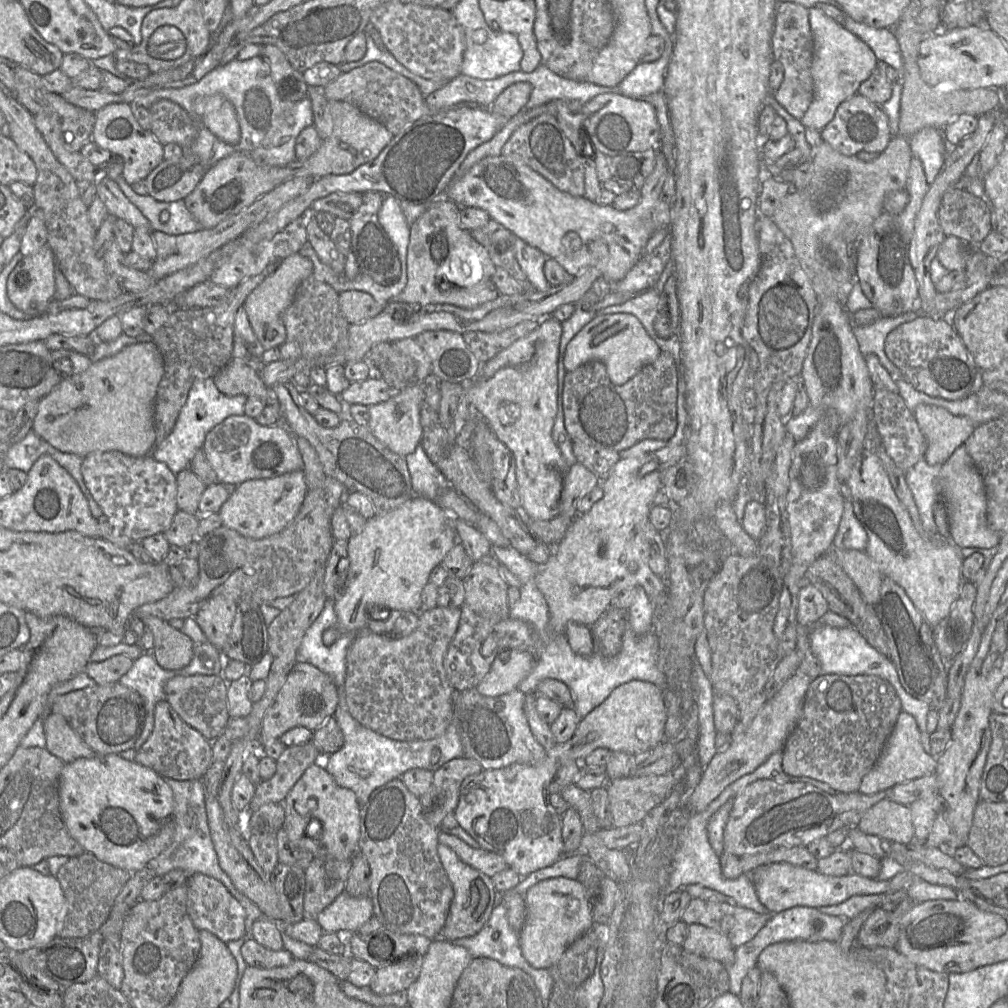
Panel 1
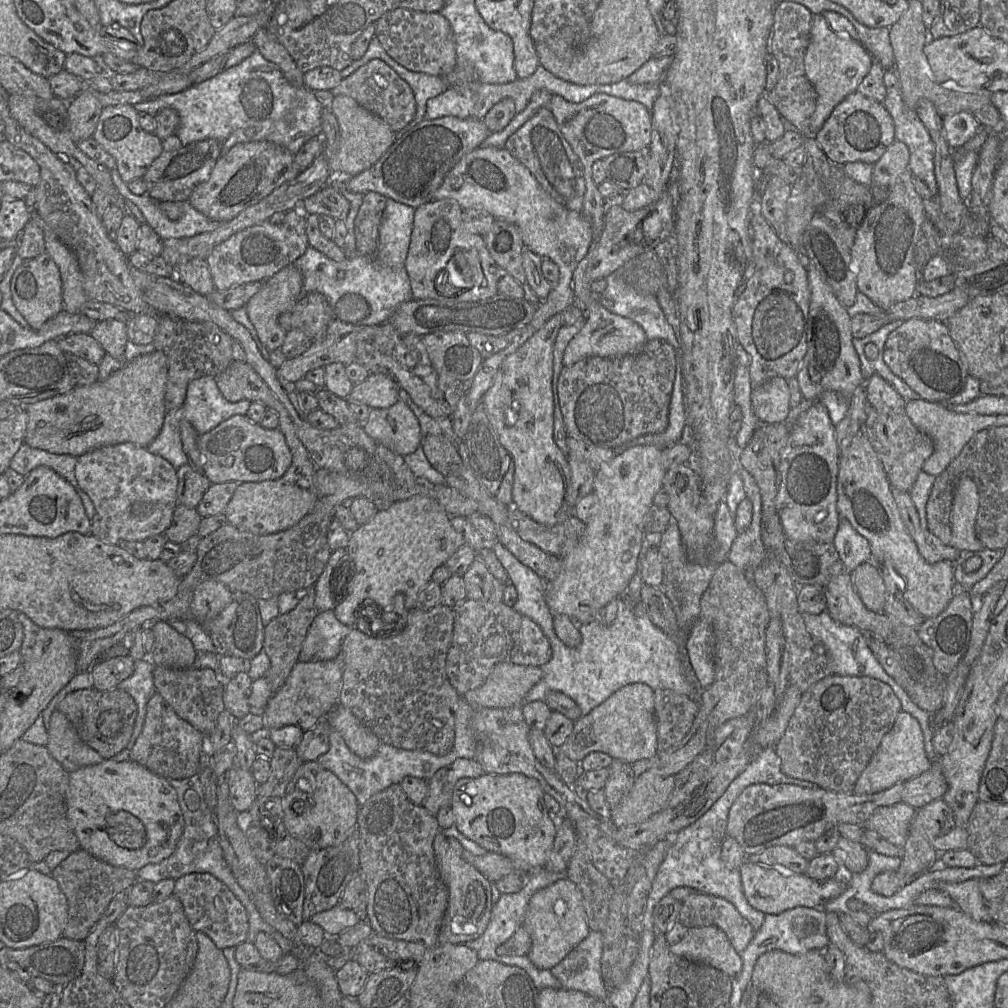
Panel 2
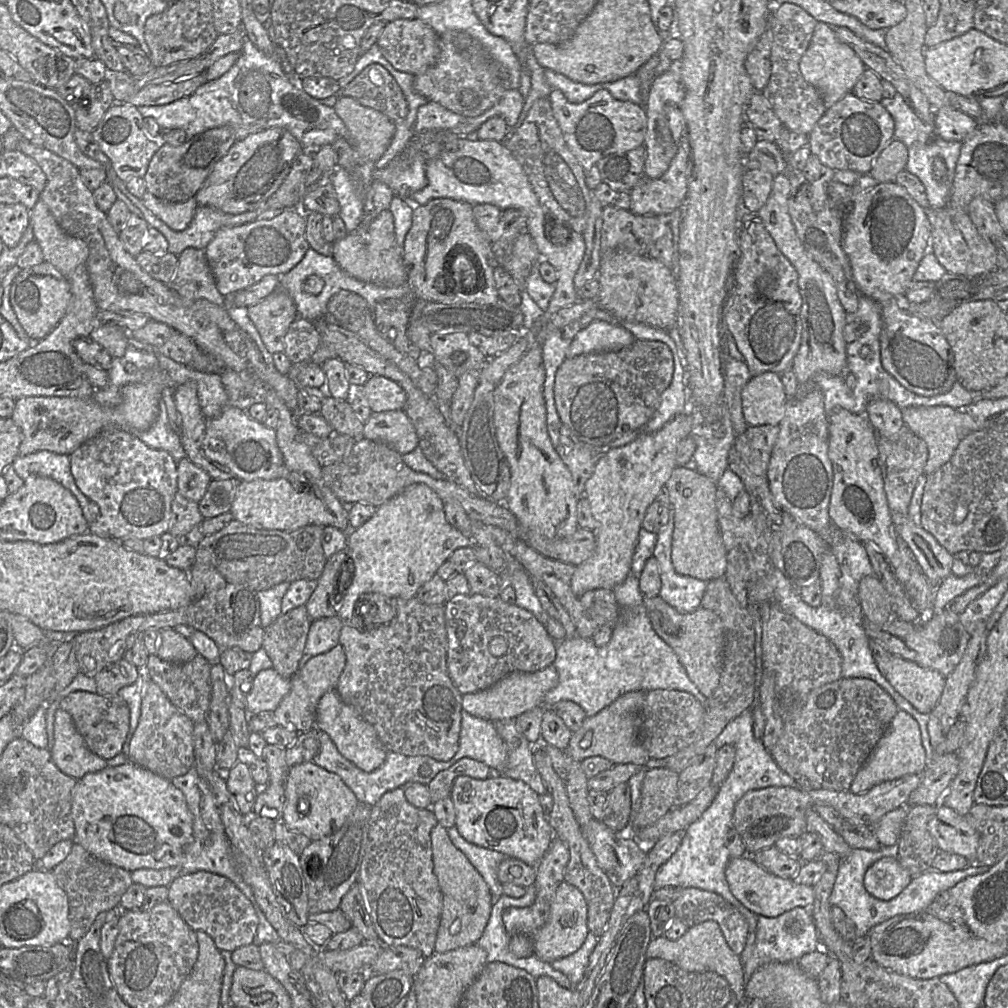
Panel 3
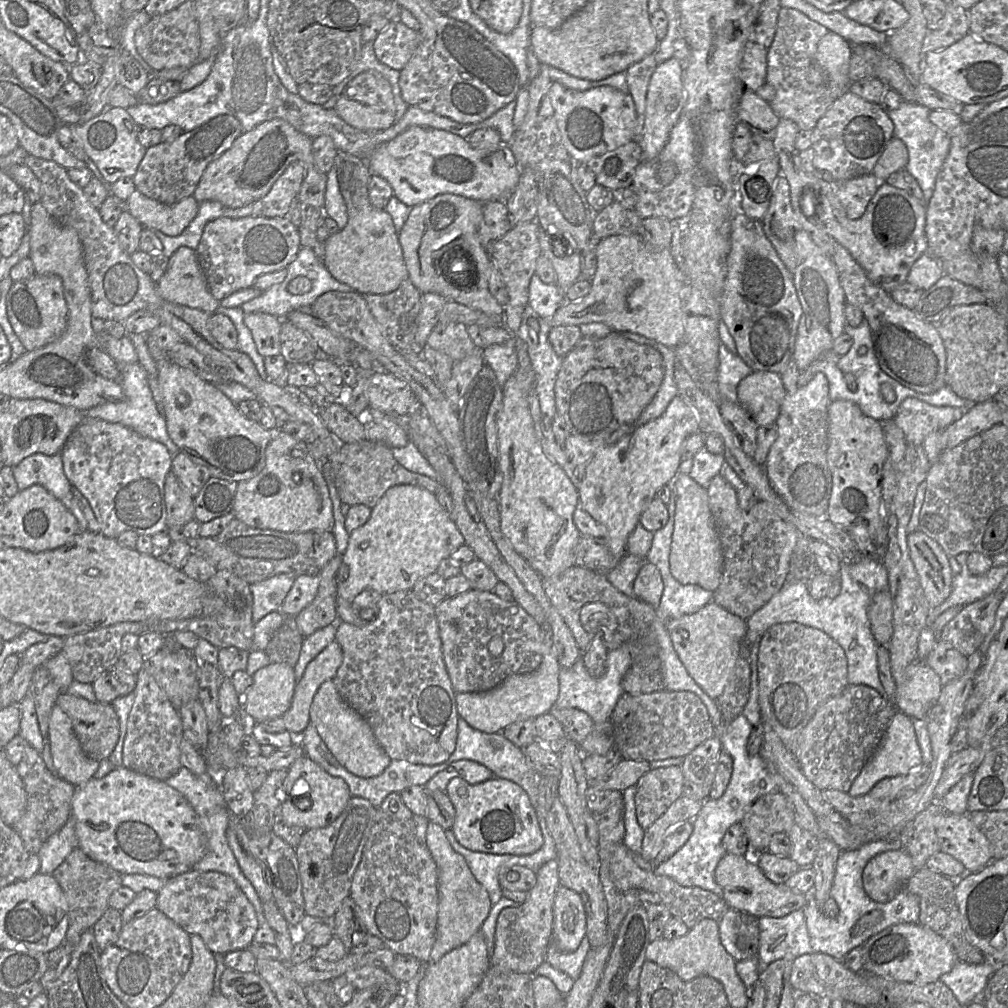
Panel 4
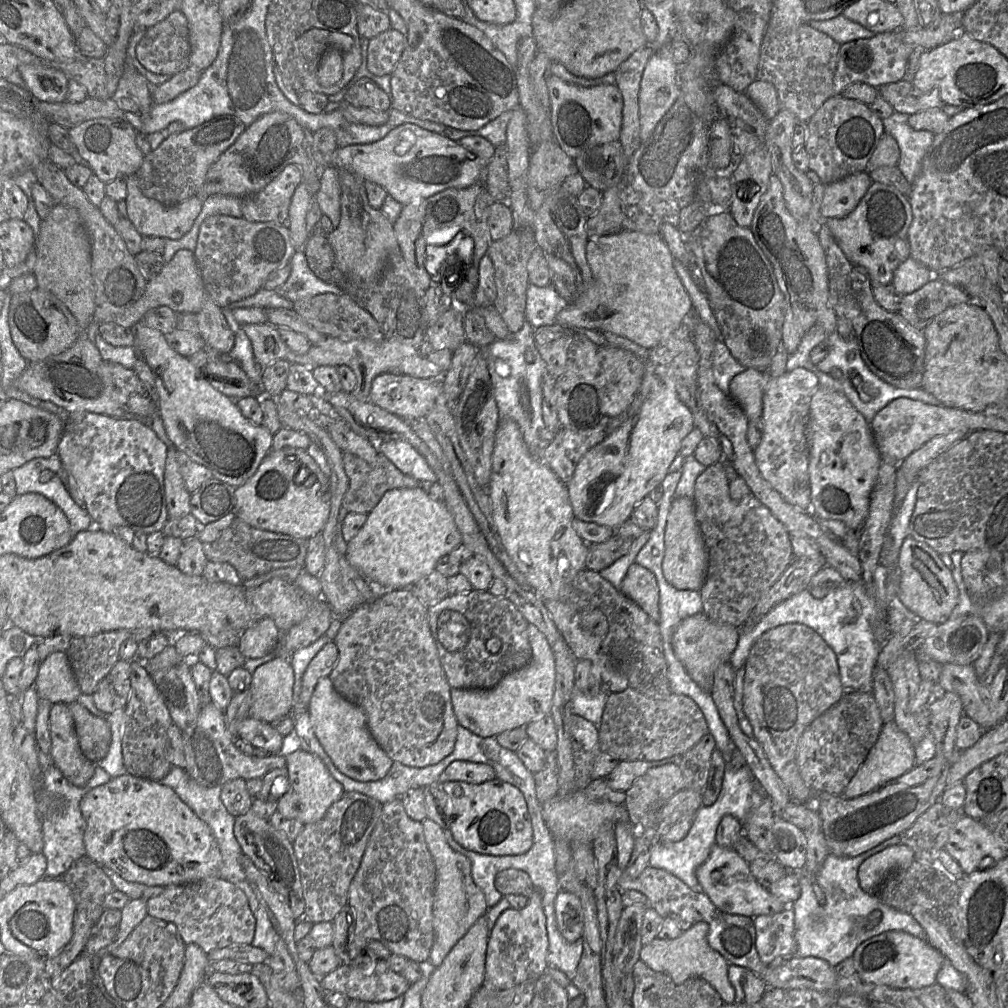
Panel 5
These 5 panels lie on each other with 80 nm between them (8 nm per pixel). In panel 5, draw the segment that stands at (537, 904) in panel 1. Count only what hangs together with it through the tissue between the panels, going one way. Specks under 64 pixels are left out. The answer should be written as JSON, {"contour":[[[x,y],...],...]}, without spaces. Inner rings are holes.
{"contour":[[[560,890],[555,900],[558,929],[567,942],[582,938],[584,932],[583,908],[580,898],[574,893]]]}

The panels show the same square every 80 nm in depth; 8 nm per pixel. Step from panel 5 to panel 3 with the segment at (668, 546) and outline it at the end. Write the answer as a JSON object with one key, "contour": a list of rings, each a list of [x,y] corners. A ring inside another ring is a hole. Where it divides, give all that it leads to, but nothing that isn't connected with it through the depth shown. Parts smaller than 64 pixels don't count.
{"contour":[[[677,465],[665,486],[674,509],[672,563],[677,573],[710,582],[724,577],[727,552],[718,524],[716,508],[718,482],[694,469]]]}

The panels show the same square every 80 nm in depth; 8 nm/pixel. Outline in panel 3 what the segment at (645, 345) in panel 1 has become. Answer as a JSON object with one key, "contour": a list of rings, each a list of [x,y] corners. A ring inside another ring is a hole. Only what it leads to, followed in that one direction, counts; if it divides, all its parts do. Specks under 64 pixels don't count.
{"contour":[[[594,321],[576,335],[566,357],[569,359],[581,354],[618,351],[632,345],[635,340],[635,336],[622,324]]]}

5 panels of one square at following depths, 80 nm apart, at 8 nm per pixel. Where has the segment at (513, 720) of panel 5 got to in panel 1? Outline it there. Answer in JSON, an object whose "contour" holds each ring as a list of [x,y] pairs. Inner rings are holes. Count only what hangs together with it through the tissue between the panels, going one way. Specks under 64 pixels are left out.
{"contour":[[[502,651],[493,661],[489,672],[476,687],[484,696],[497,697],[518,689],[518,685],[535,666],[535,657],[525,651]]]}

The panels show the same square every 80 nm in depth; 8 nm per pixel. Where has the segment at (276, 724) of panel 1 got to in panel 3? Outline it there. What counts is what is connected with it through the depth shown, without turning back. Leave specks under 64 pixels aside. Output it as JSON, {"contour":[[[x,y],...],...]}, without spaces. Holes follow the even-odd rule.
{"contour":[[[338,643],[329,651],[313,656],[302,668],[298,669],[290,679],[290,691],[272,712],[278,726],[291,727],[298,733],[313,729],[316,724],[318,701],[327,691],[336,689],[345,662],[344,648]]]}

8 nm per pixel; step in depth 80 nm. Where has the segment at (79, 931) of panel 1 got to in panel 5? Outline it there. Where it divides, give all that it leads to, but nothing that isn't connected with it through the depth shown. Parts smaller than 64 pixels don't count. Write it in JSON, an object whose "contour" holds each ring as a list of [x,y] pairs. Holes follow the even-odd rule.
{"contour":[[[85,855],[75,861],[61,879],[70,889],[76,909],[84,909],[95,924],[104,911],[105,896],[115,890],[105,869]]]}

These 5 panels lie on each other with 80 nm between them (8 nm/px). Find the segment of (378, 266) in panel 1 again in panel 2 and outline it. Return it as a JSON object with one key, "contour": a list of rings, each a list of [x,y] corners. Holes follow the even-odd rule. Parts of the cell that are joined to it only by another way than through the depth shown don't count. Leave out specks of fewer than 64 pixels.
{"contour":[[[369,191],[354,221],[356,251],[359,255],[377,259],[380,250],[379,228],[386,207],[387,197]]]}

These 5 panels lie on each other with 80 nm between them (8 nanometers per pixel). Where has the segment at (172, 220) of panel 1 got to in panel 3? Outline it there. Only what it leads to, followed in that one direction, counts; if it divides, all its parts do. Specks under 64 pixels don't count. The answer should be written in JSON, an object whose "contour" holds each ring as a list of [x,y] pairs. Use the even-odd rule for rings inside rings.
{"contour":[[[110,165],[103,166],[105,168],[108,181],[111,182],[114,187],[118,187],[122,193],[124,193],[132,201],[132,203],[141,210],[148,225],[158,230],[167,240],[167,252],[175,255],[179,255],[187,248],[205,249],[209,242],[214,238],[216,232],[221,228],[239,226],[258,220],[257,211],[246,211],[241,214],[228,214],[211,206],[198,206],[192,221],[186,229],[182,231],[172,230],[167,224],[156,217],[148,208],[146,208],[141,198],[134,196],[127,190],[125,182],[119,179]]]}

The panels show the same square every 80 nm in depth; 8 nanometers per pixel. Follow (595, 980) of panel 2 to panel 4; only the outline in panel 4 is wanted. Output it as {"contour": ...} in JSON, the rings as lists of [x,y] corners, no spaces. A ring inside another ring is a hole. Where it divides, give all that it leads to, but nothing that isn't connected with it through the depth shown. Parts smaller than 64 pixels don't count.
{"contour":[[[586,936],[583,937],[577,950],[570,953],[563,952],[554,943],[550,943],[546,953],[546,961],[576,981],[582,972],[585,958],[590,949],[591,946]]]}

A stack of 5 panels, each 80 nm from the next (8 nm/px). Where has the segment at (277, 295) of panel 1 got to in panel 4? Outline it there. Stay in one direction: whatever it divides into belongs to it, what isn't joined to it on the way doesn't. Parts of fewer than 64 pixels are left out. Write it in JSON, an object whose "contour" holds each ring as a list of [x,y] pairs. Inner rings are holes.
{"contour":[[[244,313],[244,322],[251,331],[257,351],[262,357],[281,354],[282,321],[283,318],[271,314]]]}

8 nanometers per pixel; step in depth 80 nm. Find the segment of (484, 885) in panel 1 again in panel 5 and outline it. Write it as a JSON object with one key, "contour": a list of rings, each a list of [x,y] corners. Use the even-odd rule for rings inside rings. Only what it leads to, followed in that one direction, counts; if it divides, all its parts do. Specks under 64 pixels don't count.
{"contour":[[[425,819],[422,824],[425,841],[435,862],[437,873],[433,900],[434,942],[428,961],[434,967],[438,967],[457,942],[478,918],[487,913],[489,908],[483,891],[473,881],[471,861],[468,857],[450,847],[444,830],[433,820]]]}

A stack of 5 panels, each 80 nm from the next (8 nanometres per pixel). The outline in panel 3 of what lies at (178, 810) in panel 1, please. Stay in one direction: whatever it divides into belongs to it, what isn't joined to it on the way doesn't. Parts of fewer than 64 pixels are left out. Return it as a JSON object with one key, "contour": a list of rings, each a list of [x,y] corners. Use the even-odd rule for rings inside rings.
{"contour":[[[192,768],[184,775],[171,779],[171,783],[180,791],[182,791],[187,802],[189,811],[192,814],[192,841],[186,846],[183,861],[181,863],[176,866],[167,867],[163,869],[141,868],[132,871],[131,878],[133,883],[142,884],[147,888],[154,886],[168,886],[176,878],[197,871],[208,871],[225,876],[239,888],[239,890],[254,906],[254,909],[259,919],[259,924],[253,941],[254,944],[260,946],[263,943],[274,944],[278,942],[279,935],[277,931],[273,928],[273,926],[265,917],[264,913],[260,909],[254,897],[251,887],[243,880],[241,874],[239,873],[234,864],[232,858],[232,847],[226,836],[219,809],[216,805],[214,796],[212,795],[209,786],[200,777],[195,768]]]}

